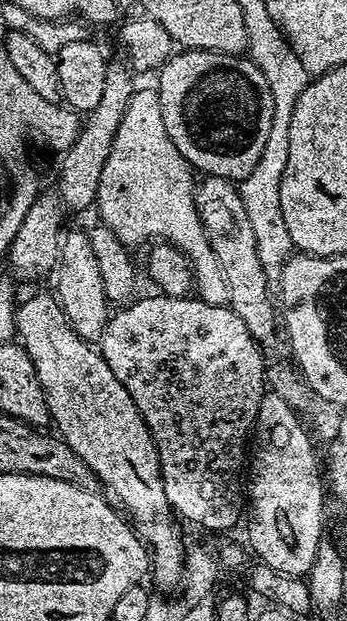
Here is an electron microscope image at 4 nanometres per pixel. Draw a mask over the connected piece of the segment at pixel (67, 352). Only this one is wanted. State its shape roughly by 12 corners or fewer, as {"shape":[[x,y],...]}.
{"shape":[[51,292],[16,331],[55,432],[177,588],[184,537],[152,432]]}

